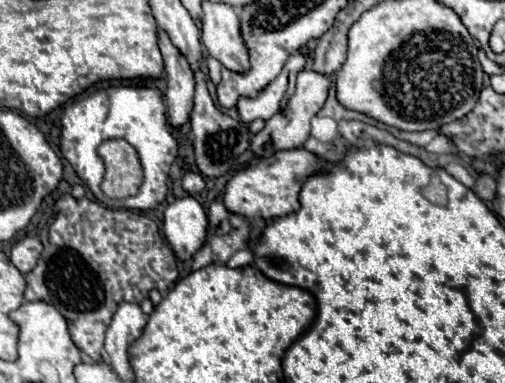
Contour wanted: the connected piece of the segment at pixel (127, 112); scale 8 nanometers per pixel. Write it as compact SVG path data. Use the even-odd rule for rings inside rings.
M120 85L120 87L108 87L98 89L92 95L86 95L82 99L74 99L64 107L62 117L62 155L72 163L78 177L88 183L92 193L100 203L106 207L116 209L140 209L148 211L160 205L166 197L166 179L172 161L178 157L178 139L174 129L168 129L166 119L166 105L162 101L162 93L156 87L138 87L138 85ZM108 139L124 139L128 141L136 151L138 159L142 163L144 181L138 189L138 195L128 199L110 199L102 193L99 187L99 178L102 178L102 159L98 155L98 147L102 141Z

